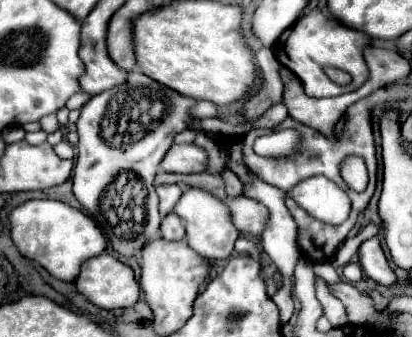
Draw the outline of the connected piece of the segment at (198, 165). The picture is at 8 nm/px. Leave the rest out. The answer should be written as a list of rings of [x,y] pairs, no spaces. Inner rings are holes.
[[[173,145],[161,161],[161,169],[167,173],[203,173],[205,167],[207,153],[197,145]]]

